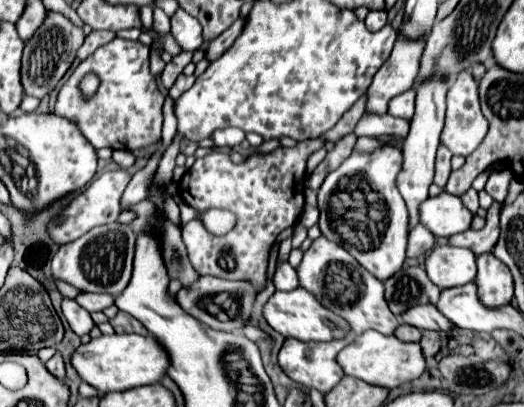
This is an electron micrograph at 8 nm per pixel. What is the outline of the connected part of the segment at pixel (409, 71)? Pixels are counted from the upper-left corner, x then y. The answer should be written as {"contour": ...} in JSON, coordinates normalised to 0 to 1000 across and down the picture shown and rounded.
{"contour":[[[760,81],[748,135],[718,179],[710,209],[698,224],[702,273],[737,278],[740,248],[786,214],[802,165],[805,125],[809,125],[809,96],[802,96],[802,106],[779,106],[779,96],[763,96],[763,81]]]}

